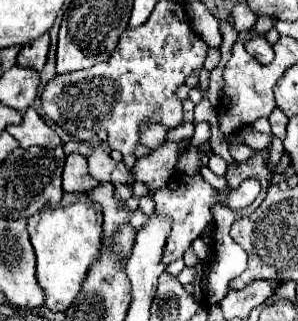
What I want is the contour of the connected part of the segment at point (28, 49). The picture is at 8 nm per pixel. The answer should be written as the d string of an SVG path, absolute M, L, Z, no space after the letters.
M48 33L36 37L32 43L24 45L20 49L20 53L18 53L18 65L30 67L30 69L36 69L36 71L42 71L42 67L46 63L48 47L50 47L50 35Z

